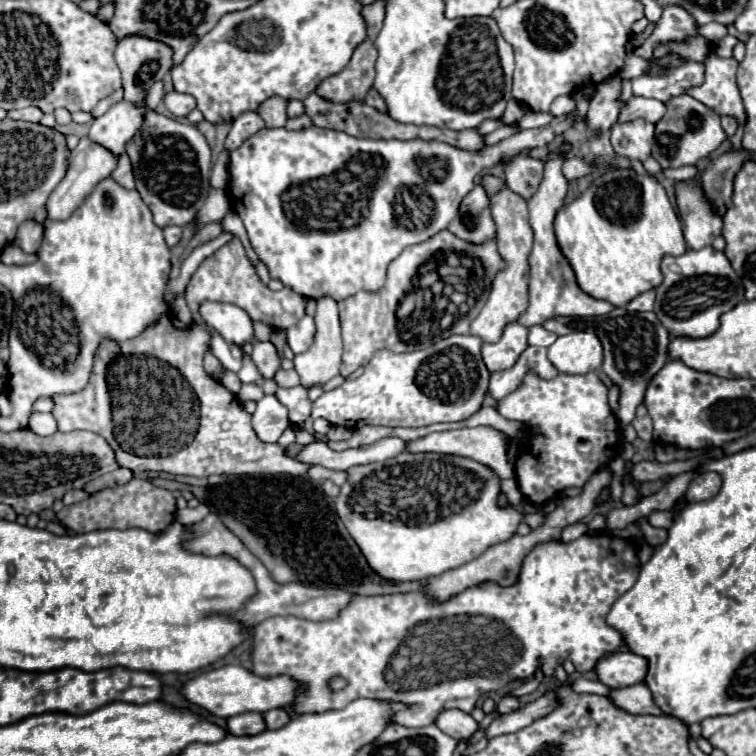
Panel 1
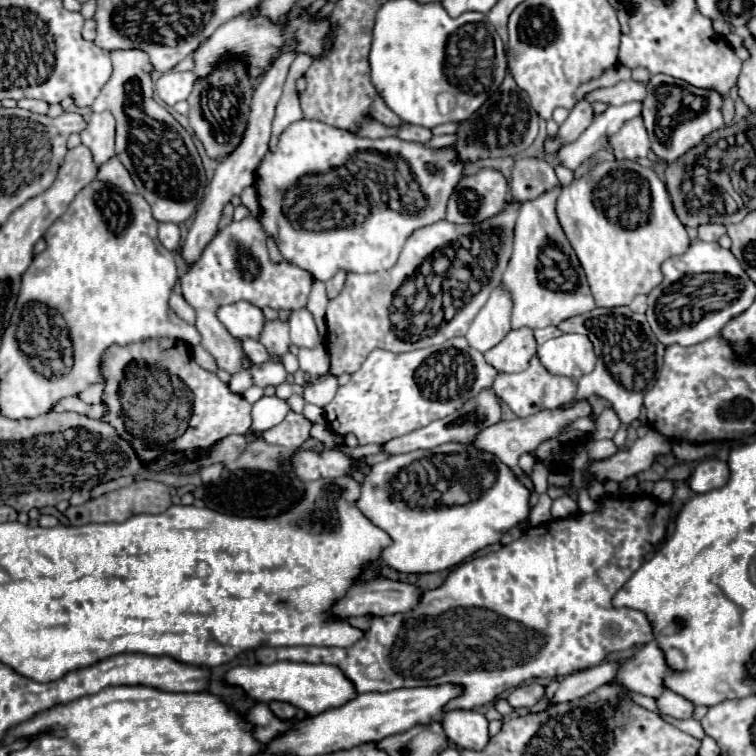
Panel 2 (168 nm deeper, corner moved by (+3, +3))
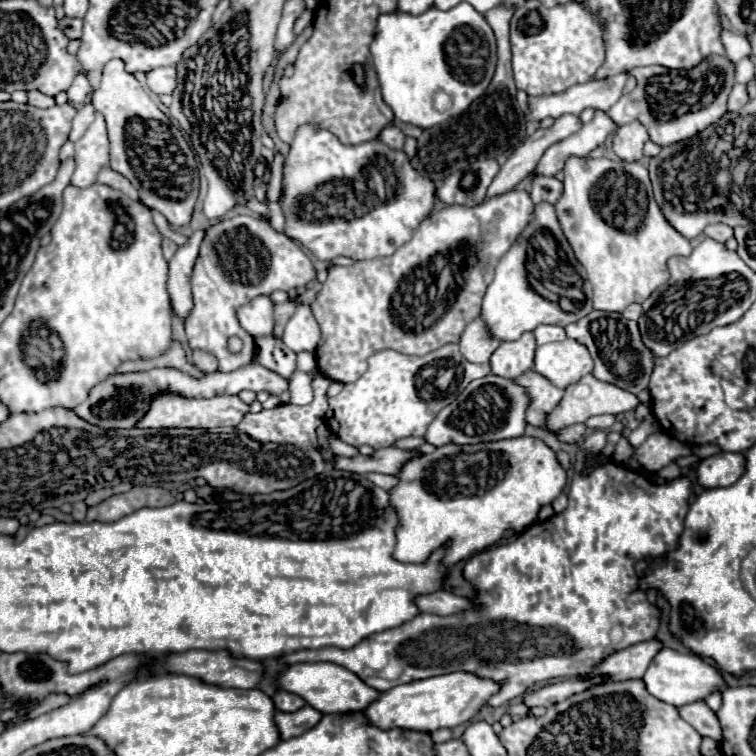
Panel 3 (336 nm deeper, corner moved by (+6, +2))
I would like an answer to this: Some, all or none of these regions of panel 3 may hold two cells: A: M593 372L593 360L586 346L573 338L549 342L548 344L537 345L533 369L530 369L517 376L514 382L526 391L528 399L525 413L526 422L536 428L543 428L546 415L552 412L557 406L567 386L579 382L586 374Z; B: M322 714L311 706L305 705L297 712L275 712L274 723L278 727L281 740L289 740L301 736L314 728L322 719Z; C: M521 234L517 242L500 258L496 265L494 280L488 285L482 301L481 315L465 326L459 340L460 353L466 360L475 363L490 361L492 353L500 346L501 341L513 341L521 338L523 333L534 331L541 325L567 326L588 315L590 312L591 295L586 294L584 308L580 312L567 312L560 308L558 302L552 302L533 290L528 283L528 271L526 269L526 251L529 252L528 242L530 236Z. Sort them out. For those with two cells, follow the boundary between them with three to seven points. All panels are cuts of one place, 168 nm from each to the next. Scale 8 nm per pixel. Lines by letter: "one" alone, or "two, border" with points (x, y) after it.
A: two, border (532, 369), (548, 379), (564, 389)
B: one
C: two, border (481, 314), (487, 329), (501, 340)

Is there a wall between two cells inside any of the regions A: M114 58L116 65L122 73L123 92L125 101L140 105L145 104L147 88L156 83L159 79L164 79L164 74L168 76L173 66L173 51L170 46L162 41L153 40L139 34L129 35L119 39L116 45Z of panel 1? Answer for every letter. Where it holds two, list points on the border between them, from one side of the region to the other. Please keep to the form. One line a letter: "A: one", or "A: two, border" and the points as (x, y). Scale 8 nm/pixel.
A: one

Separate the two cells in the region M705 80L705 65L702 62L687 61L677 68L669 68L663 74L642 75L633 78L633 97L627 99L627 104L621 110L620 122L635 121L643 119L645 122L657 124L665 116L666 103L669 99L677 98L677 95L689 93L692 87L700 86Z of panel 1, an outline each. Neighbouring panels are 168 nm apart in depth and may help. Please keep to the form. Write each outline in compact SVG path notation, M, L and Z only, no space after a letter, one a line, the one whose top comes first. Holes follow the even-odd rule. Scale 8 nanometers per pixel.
M687 61L677 68L669 68L663 74L642 75L633 78L633 97L655 98L664 103L677 95L689 93L692 87L700 86L705 80L705 65Z
M641 96L630 97L627 104L621 110L620 122L635 121L643 119L645 122L657 124L665 116L666 103L655 98L644 98Z

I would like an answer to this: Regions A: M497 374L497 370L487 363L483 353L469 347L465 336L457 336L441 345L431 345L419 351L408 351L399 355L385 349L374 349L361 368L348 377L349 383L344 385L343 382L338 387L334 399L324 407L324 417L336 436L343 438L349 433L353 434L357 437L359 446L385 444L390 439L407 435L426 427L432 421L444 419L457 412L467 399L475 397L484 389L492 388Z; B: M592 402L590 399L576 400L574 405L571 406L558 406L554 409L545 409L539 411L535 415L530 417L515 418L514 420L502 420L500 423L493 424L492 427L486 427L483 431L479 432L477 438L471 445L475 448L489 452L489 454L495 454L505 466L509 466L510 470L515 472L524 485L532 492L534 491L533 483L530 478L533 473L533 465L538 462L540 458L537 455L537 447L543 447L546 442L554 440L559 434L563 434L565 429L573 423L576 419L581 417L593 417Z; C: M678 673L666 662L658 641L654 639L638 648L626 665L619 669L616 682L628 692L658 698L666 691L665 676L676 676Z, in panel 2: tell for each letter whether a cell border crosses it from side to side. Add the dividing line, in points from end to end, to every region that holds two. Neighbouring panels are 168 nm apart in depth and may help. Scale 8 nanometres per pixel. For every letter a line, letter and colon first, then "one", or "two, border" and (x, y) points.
A: one
B: two, border (536, 453), (524, 452), (517, 460), (520, 470), (529, 477)
C: one

